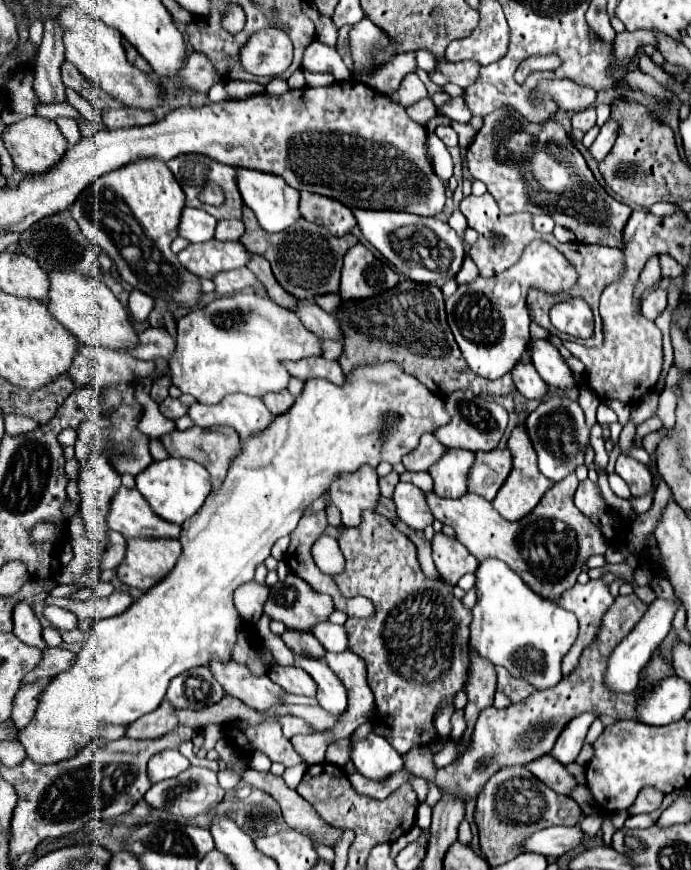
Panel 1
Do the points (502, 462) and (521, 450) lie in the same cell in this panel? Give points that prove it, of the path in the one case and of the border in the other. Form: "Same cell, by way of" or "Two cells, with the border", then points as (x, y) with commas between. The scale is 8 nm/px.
Two cells, with the border (491, 501), (494, 500), (502, 484), (508, 479), (513, 468), (512, 453), (511, 450), (507, 449)

